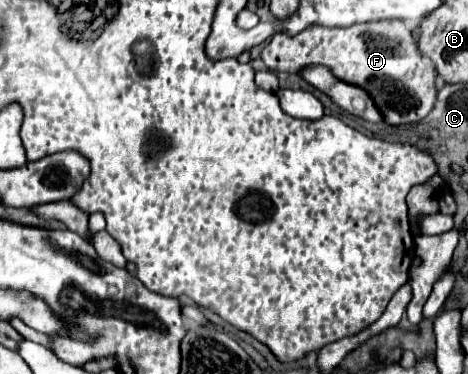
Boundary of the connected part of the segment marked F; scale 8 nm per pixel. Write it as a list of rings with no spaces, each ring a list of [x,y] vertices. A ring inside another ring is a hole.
[[[379,20],[349,28],[309,26],[295,36],[278,33],[263,48],[261,59],[269,70],[295,74],[309,64],[327,66],[339,80],[367,90],[383,120],[393,126],[419,122],[433,110],[437,98],[435,68],[419,54],[415,32],[405,20]]]

